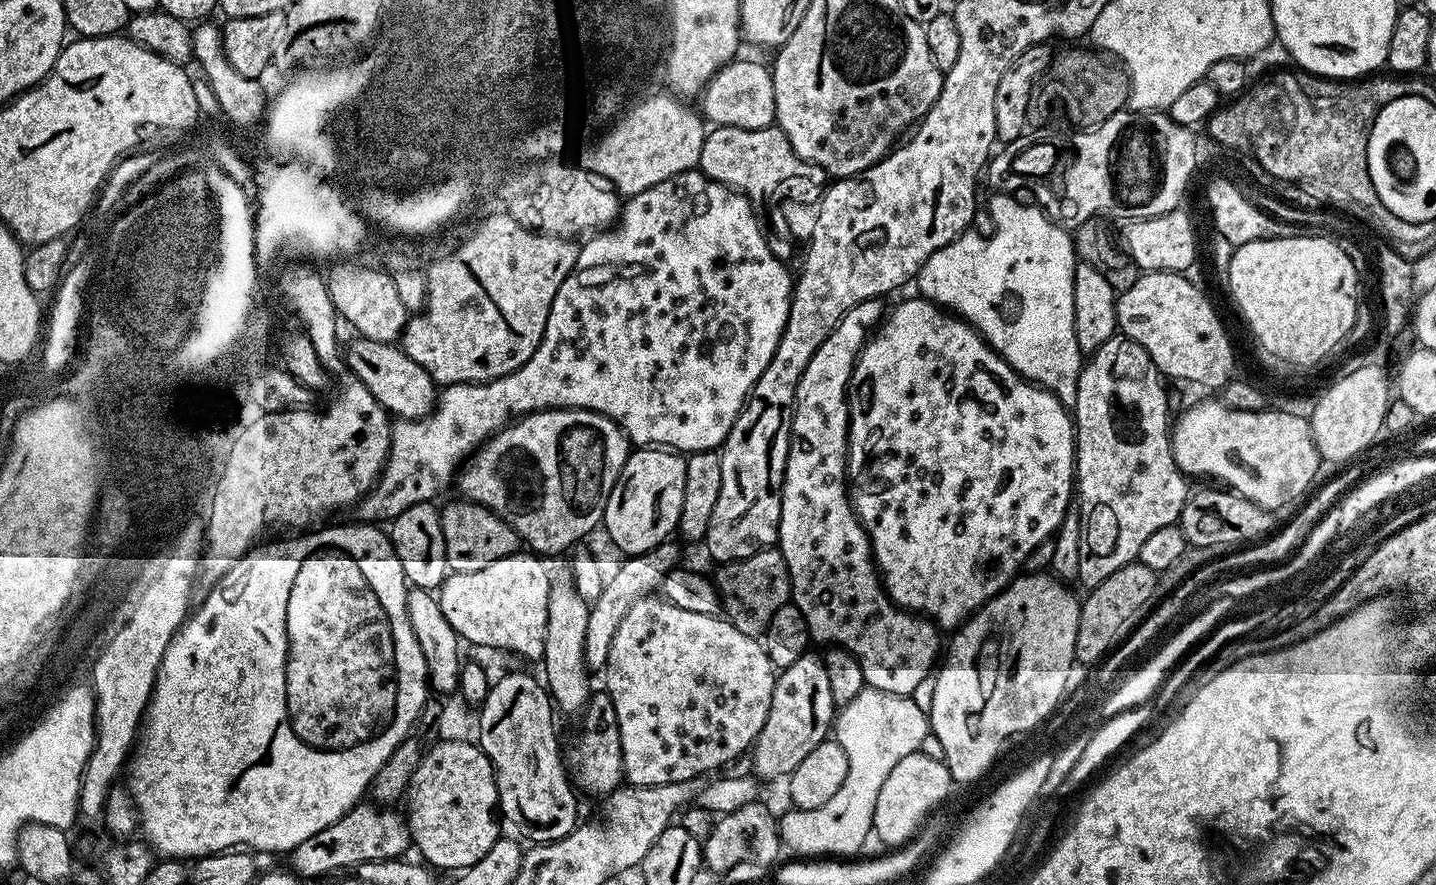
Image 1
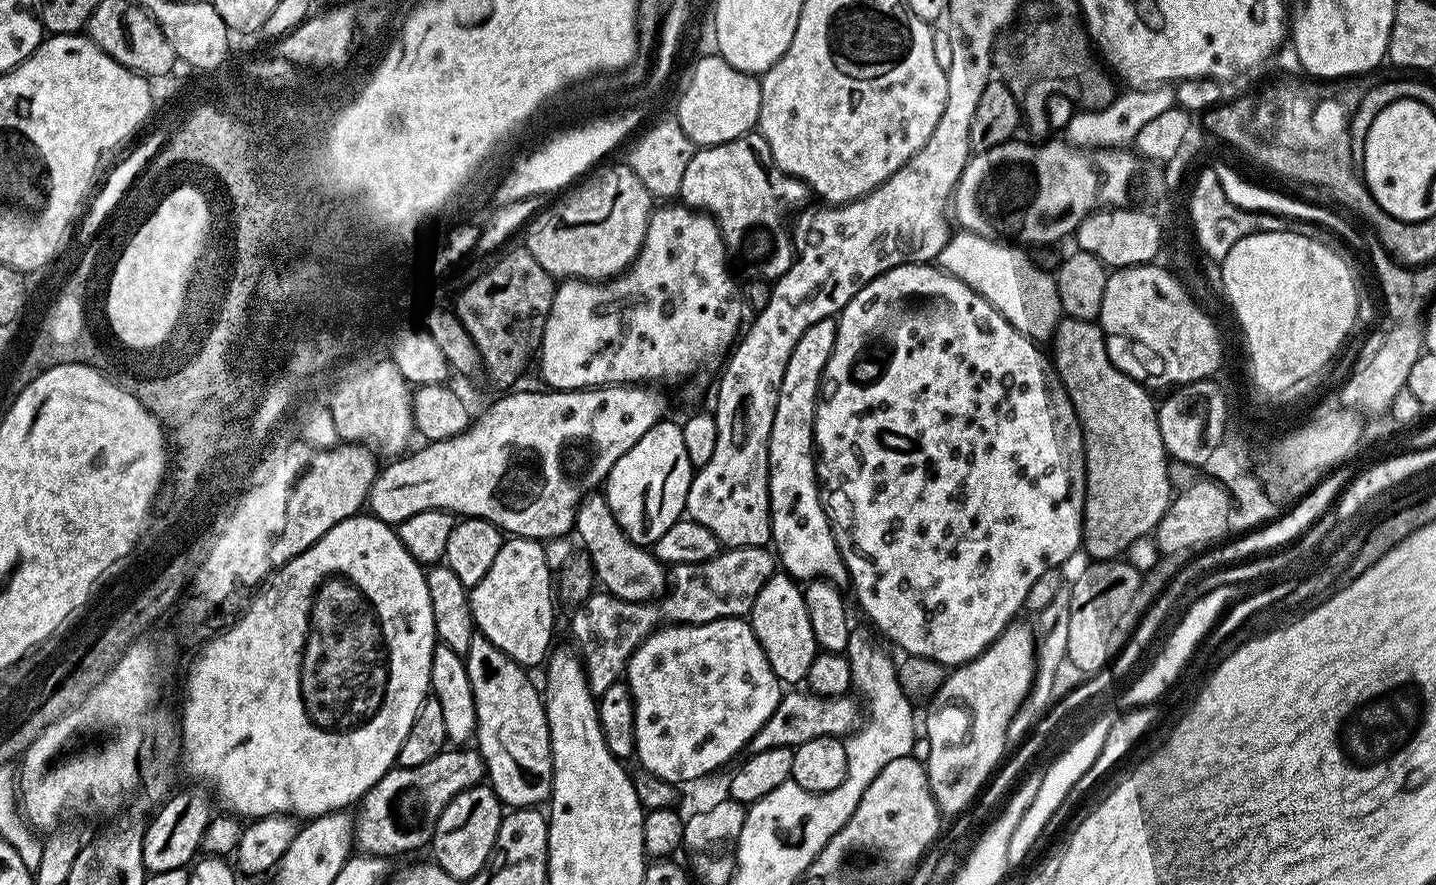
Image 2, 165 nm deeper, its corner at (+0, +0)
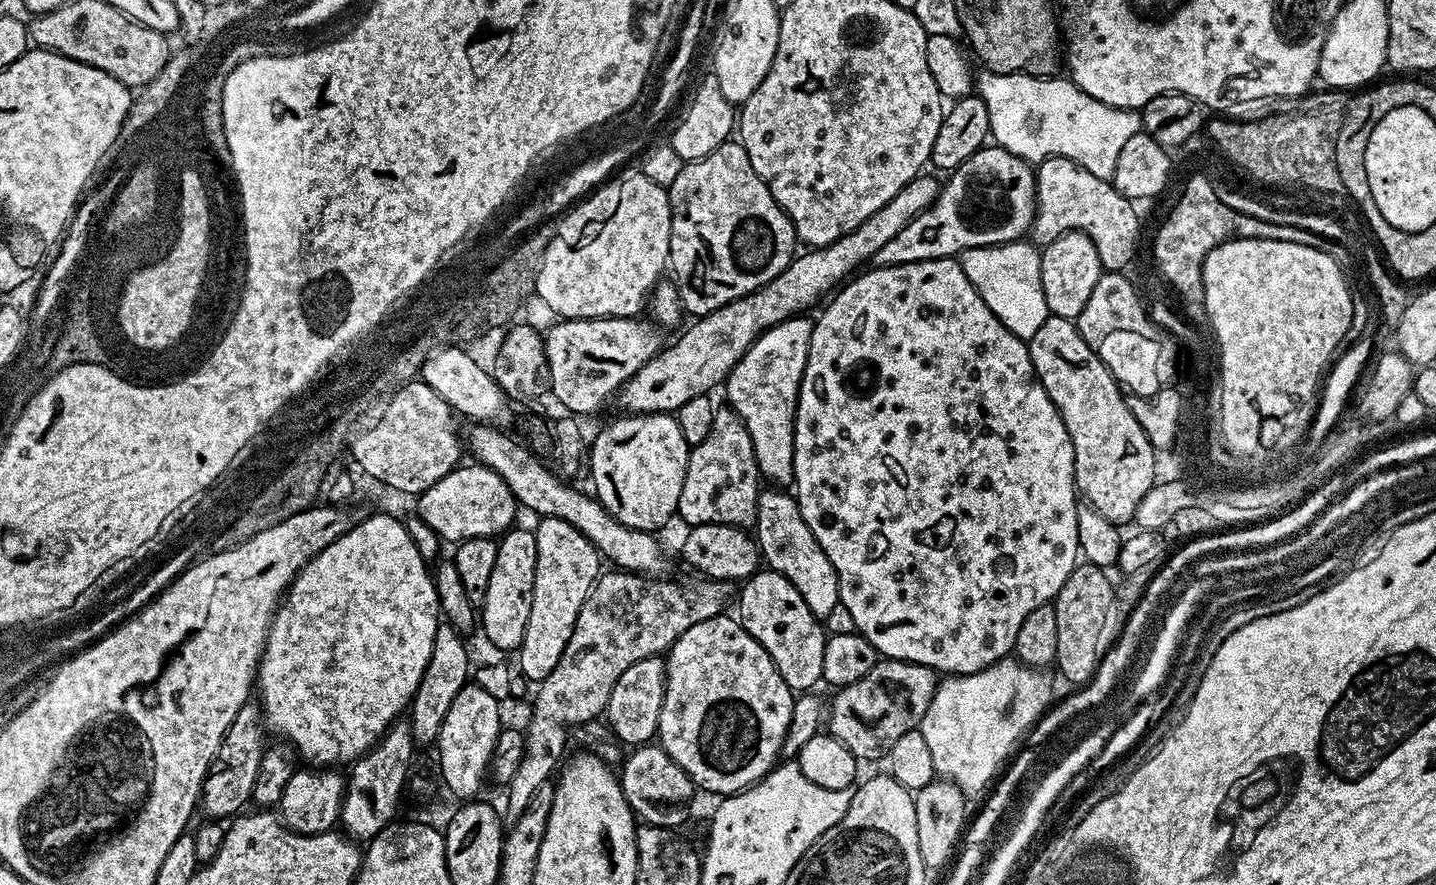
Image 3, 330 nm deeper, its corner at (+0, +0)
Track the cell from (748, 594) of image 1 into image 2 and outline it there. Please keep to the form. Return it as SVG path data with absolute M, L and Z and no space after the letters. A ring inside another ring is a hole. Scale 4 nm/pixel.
M767 547L763 548L730 548L722 550L714 558L710 558L706 562L701 564L678 564L671 569L670 572L670 583L663 596L659 597L658 602L649 602L643 604L642 602L626 602L622 598L617 596L611 596L609 592L603 590L593 591L592 594L585 598L580 604L575 605L574 611L576 612L572 616L572 636L575 647L580 653L580 658L584 662L584 671L588 673L588 686L592 689L592 694L595 697L600 697L606 690L610 690L610 686L614 686L617 682L625 675L628 667L628 659L634 654L636 647L646 639L651 632L655 632L661 625L669 624L705 624L706 622L714 622L715 620L730 620L733 618L744 618L751 613L752 607L754 606L754 598L758 598L758 593L762 591L762 586L766 586L766 582L778 568L778 560L775 555Z

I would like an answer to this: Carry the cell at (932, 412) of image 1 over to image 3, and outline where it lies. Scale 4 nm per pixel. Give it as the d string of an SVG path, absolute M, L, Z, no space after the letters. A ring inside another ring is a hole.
M955 259L916 261L888 267L869 267L867 270L861 271L855 278L849 279L823 305L823 308L824 313L818 318L815 317L812 325L806 370L800 383L800 396L796 400L792 479L794 481L796 505L800 507L802 518L806 522L806 526L810 526L814 538L818 538L818 546L822 546L822 550L826 550L826 558L830 558L830 562L840 579L840 602L846 606L846 610L850 610L850 614L854 617L856 631L874 645L881 657L914 662L927 668L934 668L940 674L958 676L969 676L975 672L980 672L983 668L989 668L997 660L1005 659L1015 649L1018 629L1022 627L1022 622L1026 622L1026 614L1030 614L1030 610L1034 610L1038 606L1055 601L1056 595L1059 594L1066 582L1066 578L1070 578L1070 574L1078 567L1078 557L1080 556L1078 514L1076 513L1078 489L1076 487L1076 471L1074 470L1074 446L1070 442L1070 434L1066 430L1054 402L1048 397L1039 380L1036 379L1036 371L1030 362L1027 343L1018 339L995 316L990 310L990 306L986 306L986 302L980 297L974 285L968 281L964 269Z

